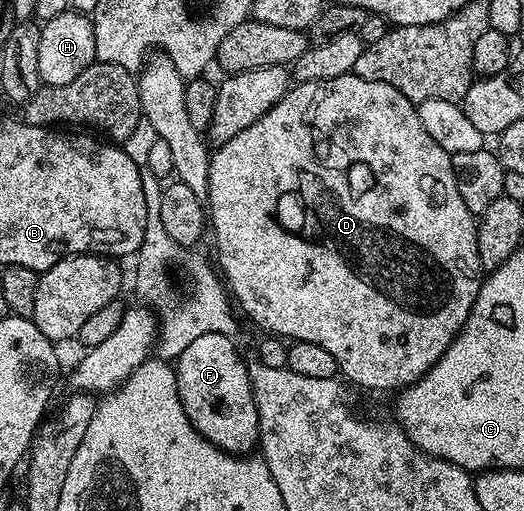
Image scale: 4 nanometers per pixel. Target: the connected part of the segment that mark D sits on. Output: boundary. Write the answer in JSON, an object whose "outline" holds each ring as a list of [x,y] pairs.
{"outline":[[[352,73],[343,77],[335,77],[331,81],[319,81],[318,83],[307,81],[290,86],[288,93],[274,107],[267,109],[267,113],[263,113],[263,117],[259,117],[247,129],[243,129],[243,133],[235,133],[235,137],[231,137],[231,141],[220,144],[210,154],[207,219],[211,224],[211,235],[213,231],[213,239],[217,242],[218,264],[216,263],[216,266],[223,276],[224,286],[227,288],[228,294],[235,300],[236,306],[238,308],[241,306],[249,314],[250,321],[258,323],[270,336],[280,337],[285,341],[323,345],[323,349],[327,349],[327,353],[331,353],[331,357],[335,357],[340,374],[350,384],[353,382],[355,386],[366,387],[369,391],[397,393],[413,383],[418,383],[435,366],[439,357],[443,357],[443,353],[449,348],[453,338],[463,329],[483,282],[483,268],[479,261],[479,245],[477,244],[477,219],[471,213],[471,209],[467,209],[467,205],[463,205],[463,197],[459,197],[459,185],[455,185],[455,173],[453,172],[453,156],[448,155],[443,149],[443,145],[438,145],[427,134],[427,129],[423,129],[423,121],[419,121],[417,104],[412,103],[407,97],[403,97],[403,93],[399,93],[399,89],[395,89],[395,85],[387,85],[383,81],[367,81]]]}

